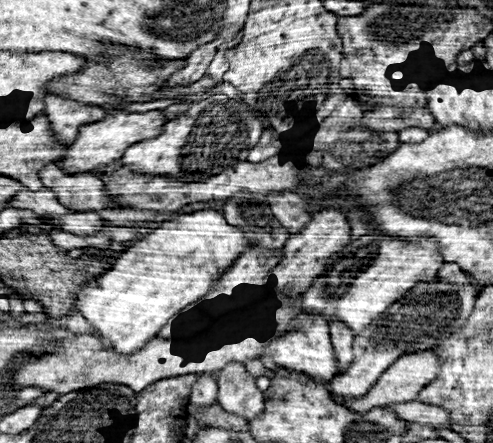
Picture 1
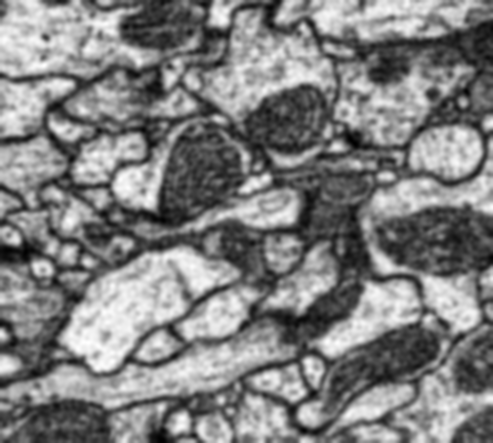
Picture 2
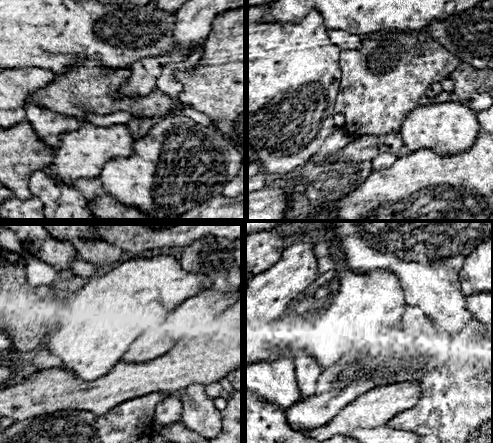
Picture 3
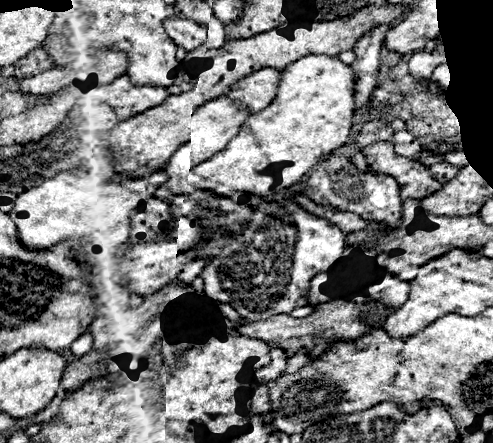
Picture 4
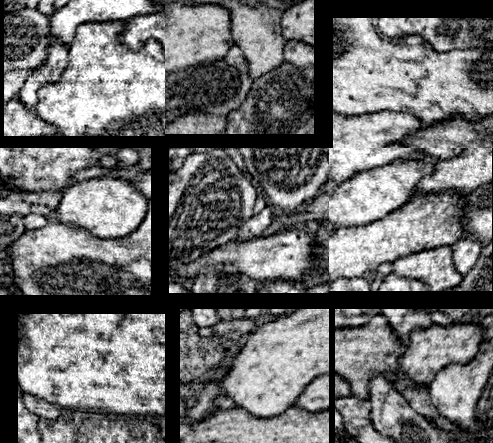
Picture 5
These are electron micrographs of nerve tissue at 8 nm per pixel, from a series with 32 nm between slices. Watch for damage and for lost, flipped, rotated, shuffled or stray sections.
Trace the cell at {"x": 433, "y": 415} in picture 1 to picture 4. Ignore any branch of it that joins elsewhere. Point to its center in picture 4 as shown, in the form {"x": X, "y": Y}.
{"x": 52, "y": 79}

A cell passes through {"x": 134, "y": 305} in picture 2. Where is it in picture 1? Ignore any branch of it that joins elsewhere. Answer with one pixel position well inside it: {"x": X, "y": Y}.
{"x": 181, "y": 264}

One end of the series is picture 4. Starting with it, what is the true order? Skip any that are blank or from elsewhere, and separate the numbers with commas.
4, 5, 2, 3, 1

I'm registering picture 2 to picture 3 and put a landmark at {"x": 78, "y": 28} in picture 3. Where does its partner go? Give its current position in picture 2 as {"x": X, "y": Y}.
{"x": 103, "y": 32}

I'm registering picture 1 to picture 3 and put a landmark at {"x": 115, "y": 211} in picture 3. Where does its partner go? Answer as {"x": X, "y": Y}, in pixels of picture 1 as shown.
{"x": 139, "y": 185}

